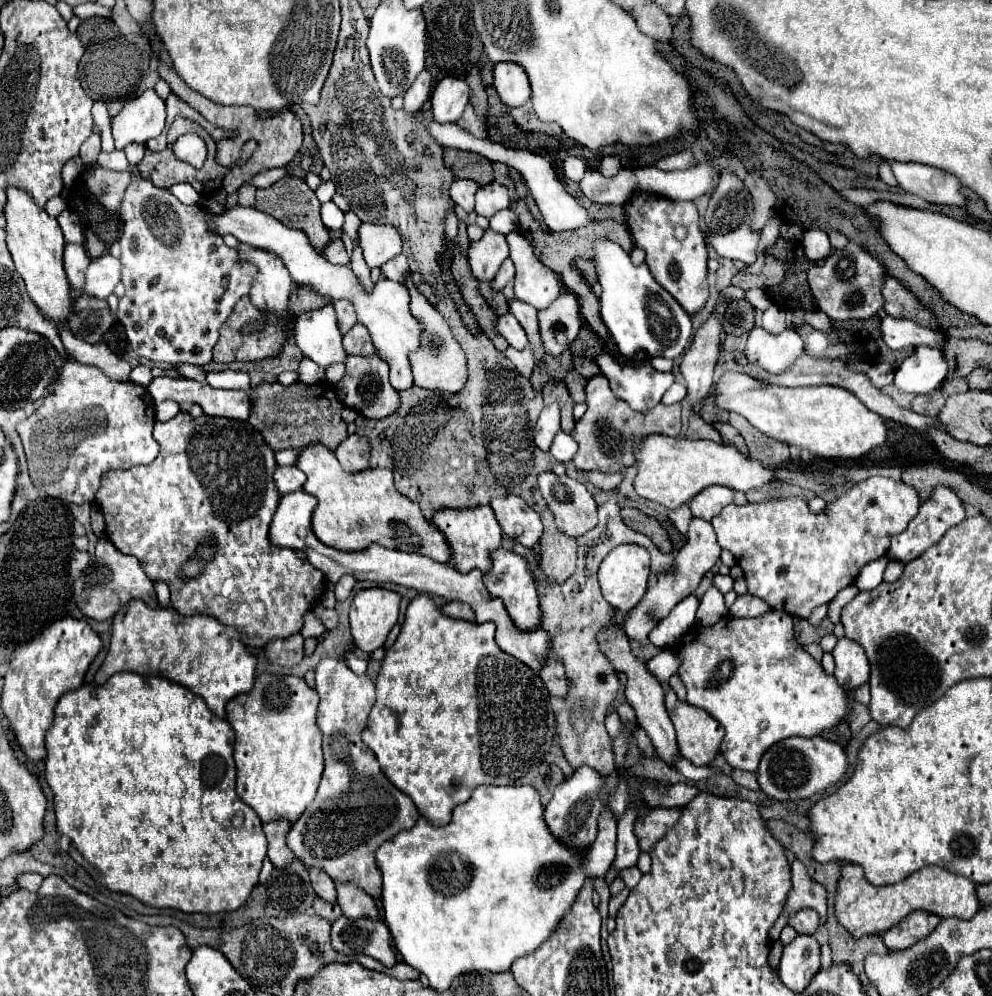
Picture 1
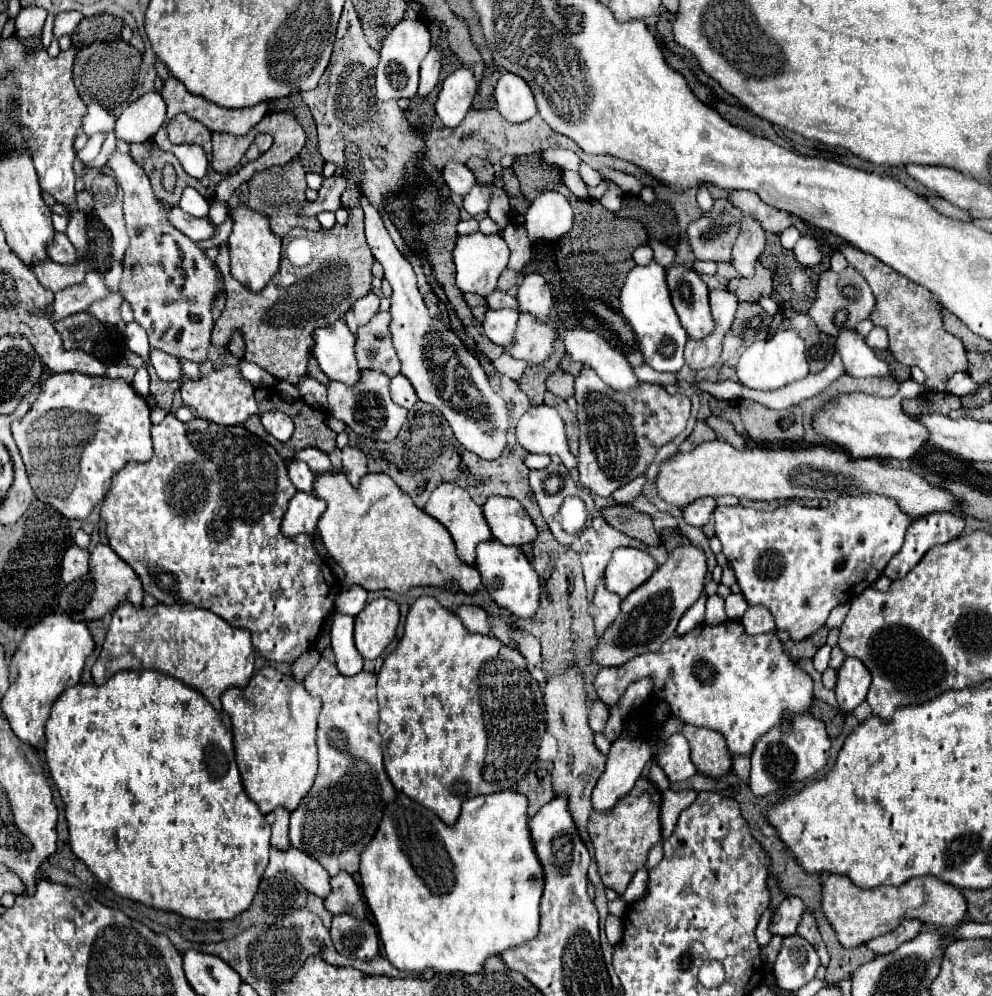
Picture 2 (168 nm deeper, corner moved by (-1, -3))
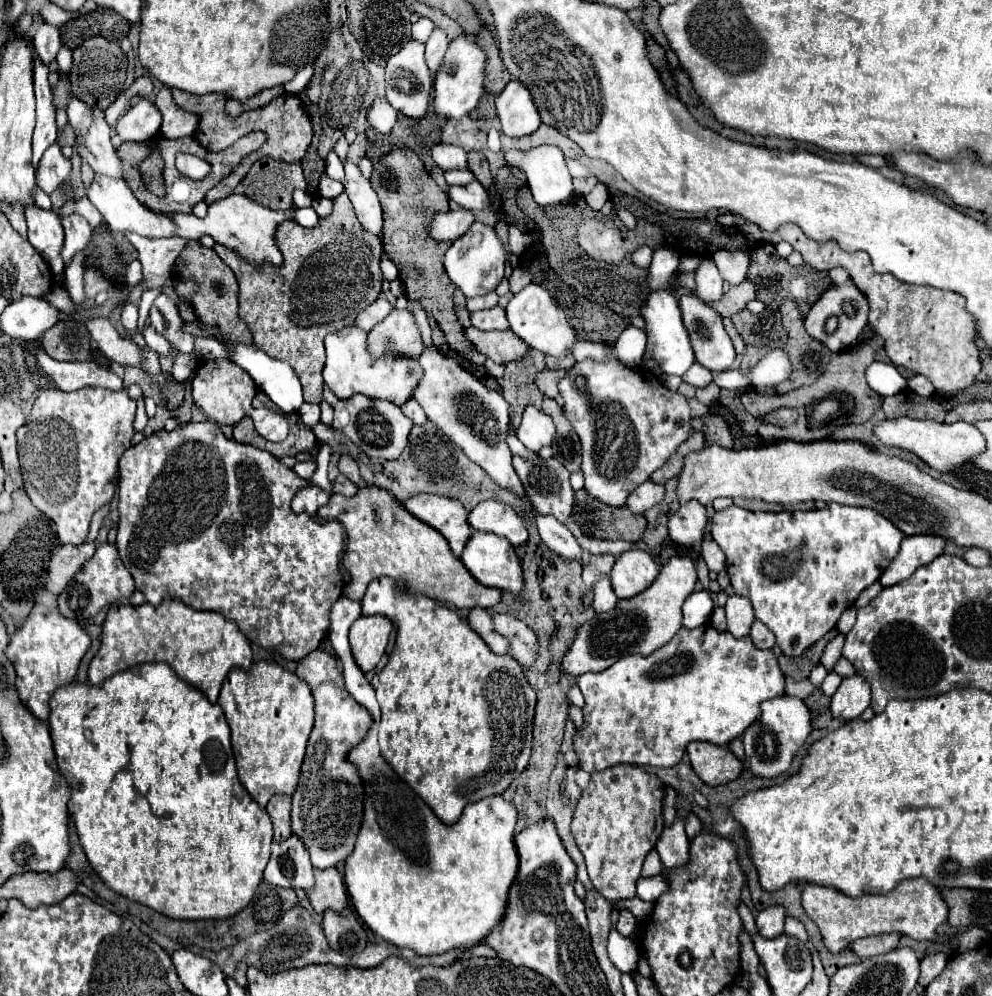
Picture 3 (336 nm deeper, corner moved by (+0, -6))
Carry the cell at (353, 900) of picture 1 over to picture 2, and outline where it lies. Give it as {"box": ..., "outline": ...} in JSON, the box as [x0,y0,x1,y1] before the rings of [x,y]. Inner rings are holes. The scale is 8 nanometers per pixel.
{"box":[325,873,367,919],"outline":[[[339,873],[331,877],[331,895],[325,899],[325,907],[333,915],[351,915],[355,919],[365,919],[367,917],[367,905],[363,901],[361,887],[355,883],[355,879],[349,873]]]}

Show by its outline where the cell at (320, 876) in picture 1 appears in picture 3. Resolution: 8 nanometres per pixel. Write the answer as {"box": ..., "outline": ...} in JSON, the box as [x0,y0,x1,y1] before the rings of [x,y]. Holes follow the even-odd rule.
{"box":[264,834,314,890],"outline":[[[296,834],[284,842],[272,842],[272,856],[264,870],[264,880],[280,888],[308,890],[314,886],[308,850]]]}

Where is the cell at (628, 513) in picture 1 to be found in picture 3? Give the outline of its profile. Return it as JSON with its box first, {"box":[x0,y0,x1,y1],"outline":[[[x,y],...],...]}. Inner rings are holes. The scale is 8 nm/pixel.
{"box":[572,488,646,542],"outline":[[[584,488],[574,496],[572,522],[576,522],[590,538],[606,540],[630,540],[636,542],[646,530],[646,518],[634,514],[628,506],[612,508],[590,496]]]}

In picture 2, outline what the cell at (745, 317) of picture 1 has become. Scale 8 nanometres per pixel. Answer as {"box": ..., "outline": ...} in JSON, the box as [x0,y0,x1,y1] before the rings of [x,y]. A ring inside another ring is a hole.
{"box":[731,303,771,341],"outline":[[[739,303],[731,333],[745,341],[753,341],[769,325],[771,317],[765,313],[765,309],[759,303]]]}

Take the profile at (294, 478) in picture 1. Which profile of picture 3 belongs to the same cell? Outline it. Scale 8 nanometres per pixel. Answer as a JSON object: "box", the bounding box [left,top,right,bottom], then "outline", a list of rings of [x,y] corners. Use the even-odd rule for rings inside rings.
{"box":[294,460,316,480],"outline":[[[310,460],[310,462],[302,462],[302,464],[296,464],[294,466],[294,472],[304,478],[304,480],[310,480],[312,474],[316,472],[316,460]]]}

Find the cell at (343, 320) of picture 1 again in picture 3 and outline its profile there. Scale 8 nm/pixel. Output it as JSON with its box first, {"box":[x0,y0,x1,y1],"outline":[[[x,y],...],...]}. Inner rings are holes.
{"box":[356,298,392,330],"outline":[[[378,298],[376,302],[372,302],[368,308],[364,308],[358,318],[356,318],[356,326],[362,330],[372,330],[378,322],[382,322],[388,314],[392,312],[392,304],[384,298]]]}

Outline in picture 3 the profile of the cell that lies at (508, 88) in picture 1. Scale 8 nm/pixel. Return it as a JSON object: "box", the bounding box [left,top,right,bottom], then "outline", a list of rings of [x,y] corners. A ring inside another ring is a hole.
{"box":[496,80,542,138],"outline":[[[512,80],[500,96],[496,96],[496,112],[504,134],[510,138],[530,136],[542,124],[528,88],[516,80]]]}

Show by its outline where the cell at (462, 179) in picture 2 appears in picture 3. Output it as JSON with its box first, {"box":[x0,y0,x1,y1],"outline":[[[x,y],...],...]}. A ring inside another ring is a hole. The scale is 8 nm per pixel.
{"box":[430,144,466,170],"outline":[[[434,144],[430,148],[430,154],[434,158],[434,162],[442,168],[442,170],[450,170],[450,168],[466,168],[466,152],[460,146],[452,146],[452,144]]]}

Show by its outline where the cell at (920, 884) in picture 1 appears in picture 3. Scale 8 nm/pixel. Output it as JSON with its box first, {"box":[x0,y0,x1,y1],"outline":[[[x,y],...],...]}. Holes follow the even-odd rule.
{"box":[802,878,948,952],"outline":[[[926,878],[904,880],[888,894],[866,894],[858,898],[850,898],[836,888],[806,884],[806,888],[802,888],[802,908],[808,918],[820,928],[824,946],[830,952],[840,952],[858,938],[884,932],[896,932],[914,940],[932,940],[932,934],[940,924],[946,922],[948,914],[946,902],[942,902],[940,892],[930,886]]]}

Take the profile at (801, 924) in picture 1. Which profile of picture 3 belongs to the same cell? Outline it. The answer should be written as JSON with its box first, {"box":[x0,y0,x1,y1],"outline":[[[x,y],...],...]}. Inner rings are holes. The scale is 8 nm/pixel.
{"box":[756,906,786,938],"outline":[[[770,906],[756,916],[756,930],[764,938],[774,938],[784,932],[786,912],[780,906]]]}

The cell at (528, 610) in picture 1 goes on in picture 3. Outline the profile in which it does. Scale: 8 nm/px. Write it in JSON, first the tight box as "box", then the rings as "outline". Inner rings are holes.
{"box":[460,530,522,594],"outline":[[[474,530],[464,546],[464,552],[460,556],[462,564],[466,566],[466,570],[470,570],[470,574],[482,584],[482,586],[494,586],[500,590],[508,590],[512,594],[520,594],[522,590],[522,568],[518,562],[518,556],[512,548],[512,544],[506,538],[494,536],[492,532],[480,532]]]}

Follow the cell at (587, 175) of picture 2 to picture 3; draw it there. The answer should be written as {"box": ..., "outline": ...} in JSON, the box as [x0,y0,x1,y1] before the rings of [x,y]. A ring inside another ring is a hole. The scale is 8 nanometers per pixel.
{"box":[586,182,608,210],"outline":[[[602,182],[596,184],[596,188],[586,196],[586,202],[588,202],[588,206],[592,210],[602,210],[606,200],[608,200],[608,190],[606,190],[606,186]]]}

